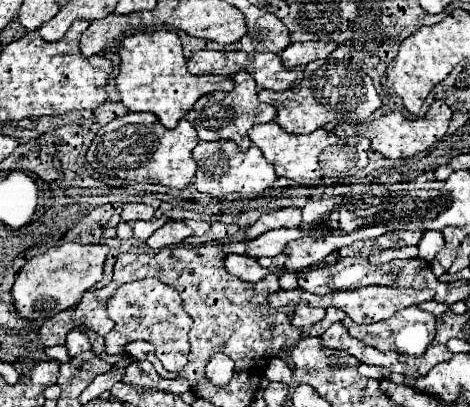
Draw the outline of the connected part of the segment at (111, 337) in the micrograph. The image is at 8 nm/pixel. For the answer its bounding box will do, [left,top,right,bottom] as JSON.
[104,278,192,372]

